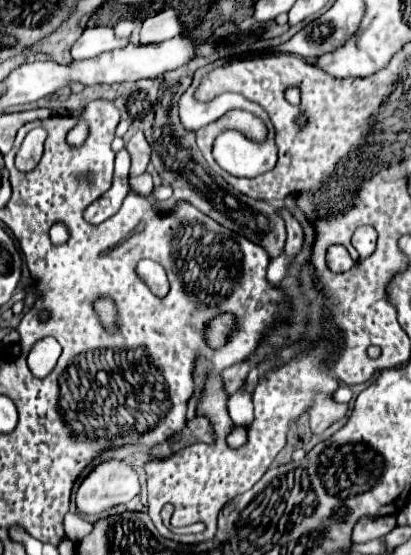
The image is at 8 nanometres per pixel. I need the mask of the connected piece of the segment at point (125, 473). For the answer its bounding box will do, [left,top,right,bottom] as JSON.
[76,461,140,515]

